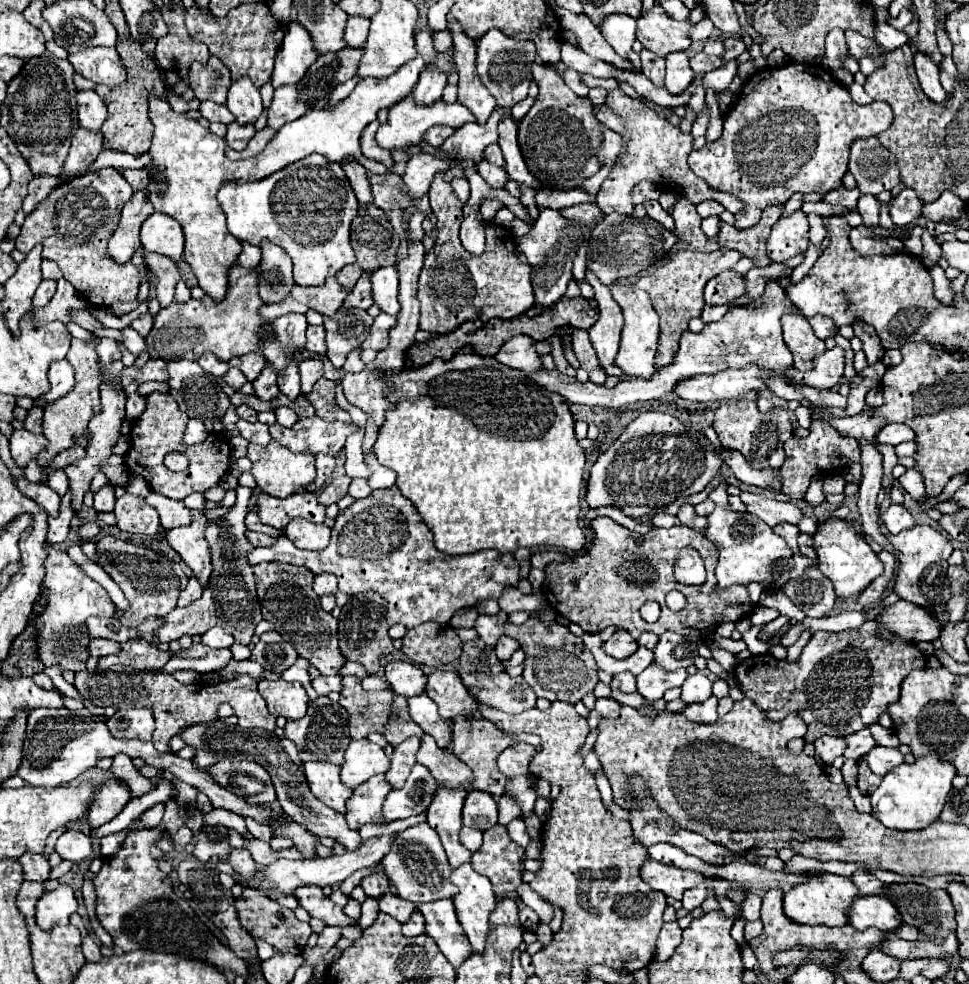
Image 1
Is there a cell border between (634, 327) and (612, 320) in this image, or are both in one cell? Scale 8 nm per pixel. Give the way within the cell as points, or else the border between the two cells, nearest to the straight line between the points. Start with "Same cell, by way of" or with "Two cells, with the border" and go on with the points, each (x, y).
Two cells, with the border (610, 286), (611, 294), (624, 316), (620, 346), (615, 358), (615, 364), (623, 372), (626, 372), (628, 377)

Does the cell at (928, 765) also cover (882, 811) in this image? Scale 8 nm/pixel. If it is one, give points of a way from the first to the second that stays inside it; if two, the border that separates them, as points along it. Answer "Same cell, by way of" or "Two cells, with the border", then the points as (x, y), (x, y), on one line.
Same cell, by way of (920, 793), (888, 815)

